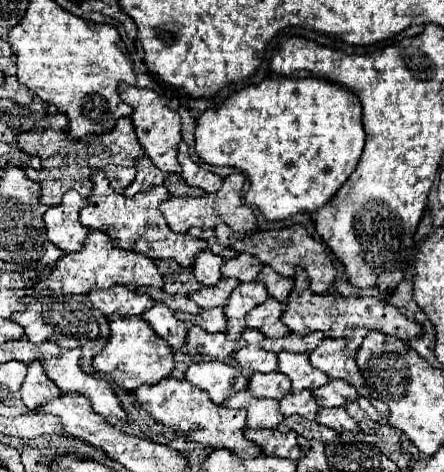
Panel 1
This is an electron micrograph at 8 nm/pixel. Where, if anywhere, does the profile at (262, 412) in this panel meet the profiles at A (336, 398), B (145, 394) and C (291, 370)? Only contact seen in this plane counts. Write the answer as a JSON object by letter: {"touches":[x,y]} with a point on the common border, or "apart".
{"A":"apart","B":{"touches":[240,409]},"C":"apart"}

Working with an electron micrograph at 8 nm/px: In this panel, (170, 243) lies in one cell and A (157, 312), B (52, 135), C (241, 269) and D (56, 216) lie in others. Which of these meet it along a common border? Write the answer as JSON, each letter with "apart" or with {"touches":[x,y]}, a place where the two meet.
{"A":"apart","B":{"touches":[107,180]},"C":"apart","D":{"touches":[81,222]}}

